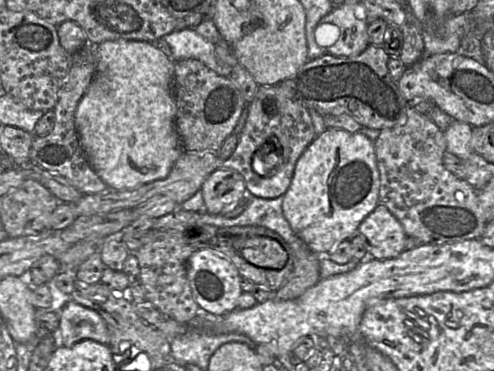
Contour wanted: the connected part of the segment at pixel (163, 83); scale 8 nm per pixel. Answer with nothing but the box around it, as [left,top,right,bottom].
[75,40,183,191]

